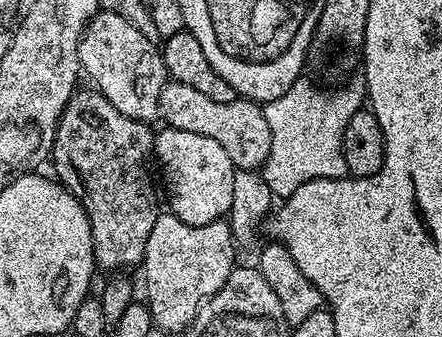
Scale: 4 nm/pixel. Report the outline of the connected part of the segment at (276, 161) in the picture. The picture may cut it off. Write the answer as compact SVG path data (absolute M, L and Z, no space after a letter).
M359 85L344 86L341 90L315 90L312 86L303 86L287 90L278 96L278 100L265 102L262 106L270 128L270 156L264 161L262 173L272 195L280 200L298 192L298 188L310 180L343 178L348 174L346 160L342 156L342 132L346 132L350 116L354 116L354 112L358 112L366 102L365 91Z

